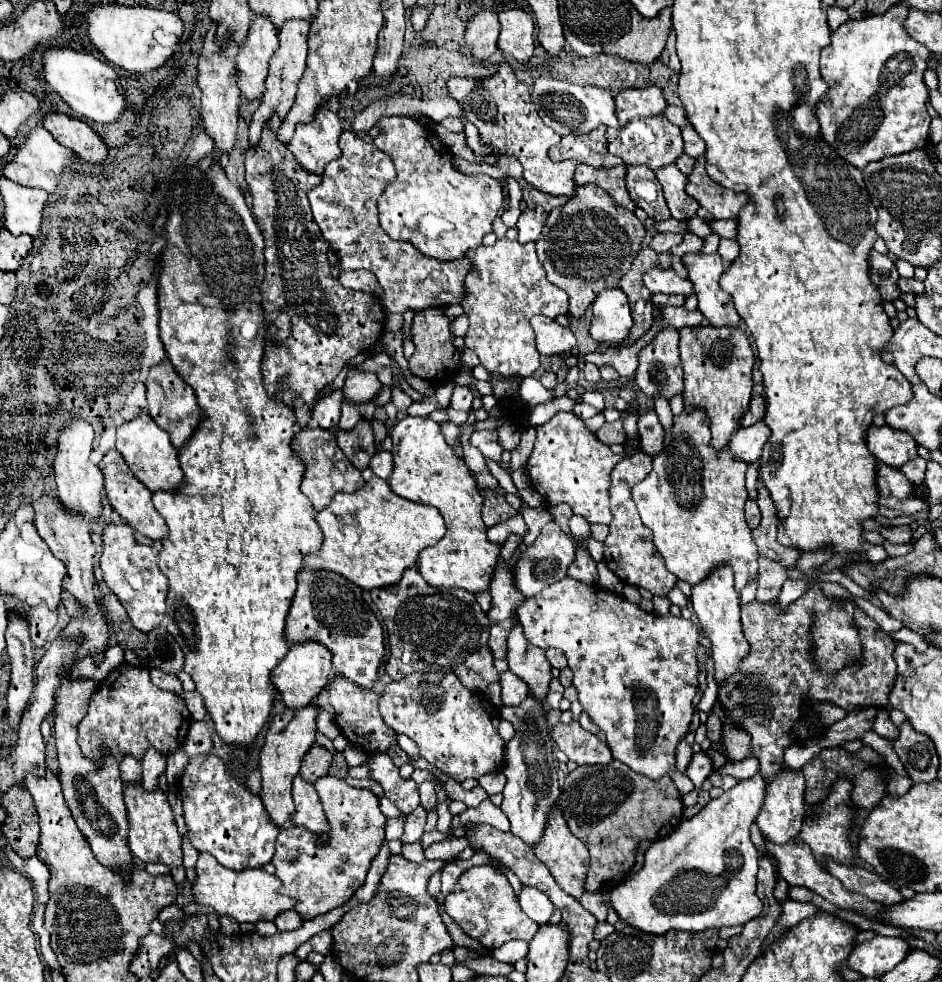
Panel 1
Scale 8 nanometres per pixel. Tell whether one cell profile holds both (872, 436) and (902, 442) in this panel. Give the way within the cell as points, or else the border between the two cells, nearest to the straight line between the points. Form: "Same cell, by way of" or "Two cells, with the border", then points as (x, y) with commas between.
Same cell, by way of (889, 439)

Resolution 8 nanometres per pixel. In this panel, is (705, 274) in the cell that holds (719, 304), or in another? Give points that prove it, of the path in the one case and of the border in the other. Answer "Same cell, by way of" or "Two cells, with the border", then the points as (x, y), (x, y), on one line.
Same cell, by way of (716, 304)

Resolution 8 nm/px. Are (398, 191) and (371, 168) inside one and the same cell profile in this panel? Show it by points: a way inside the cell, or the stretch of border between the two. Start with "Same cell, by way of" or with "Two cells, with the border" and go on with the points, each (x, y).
Two cells, with the border (374, 143), (378, 149), (381, 149), (392, 158), (397, 169), (396, 180), (384, 189), (384, 193), (382, 193), (378, 201), (379, 222), (382, 227)

